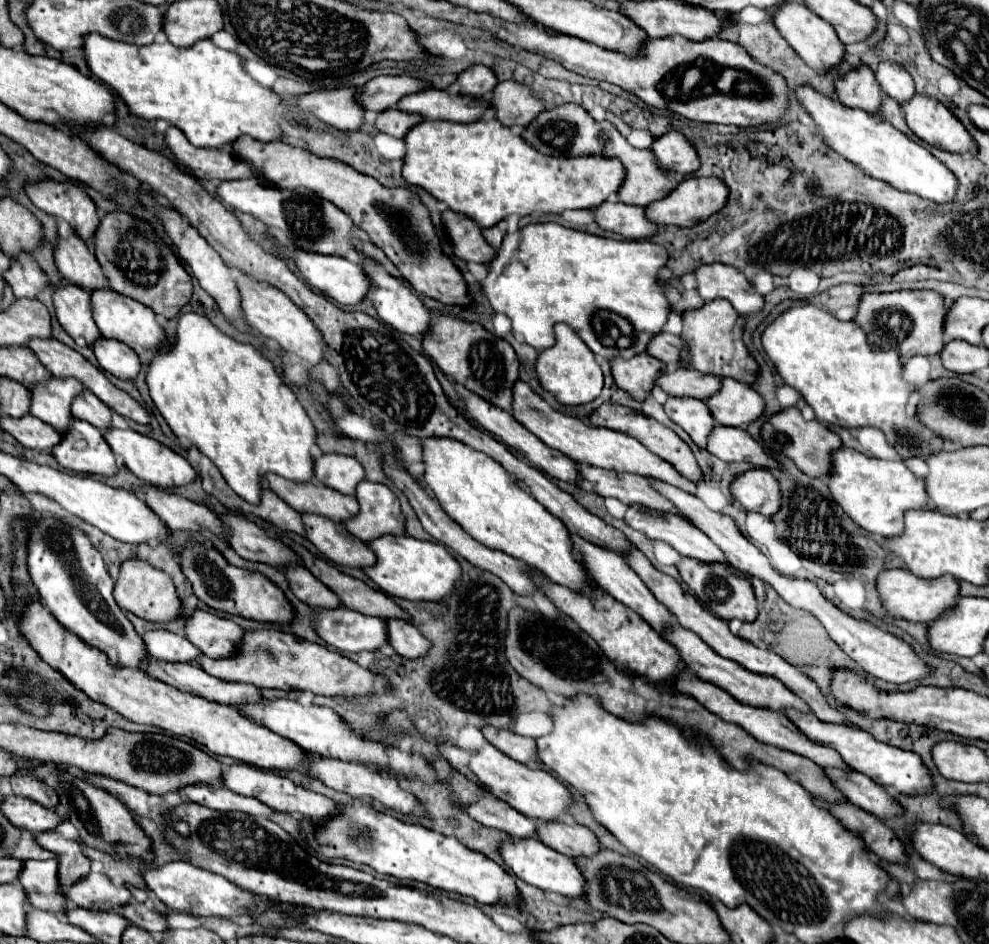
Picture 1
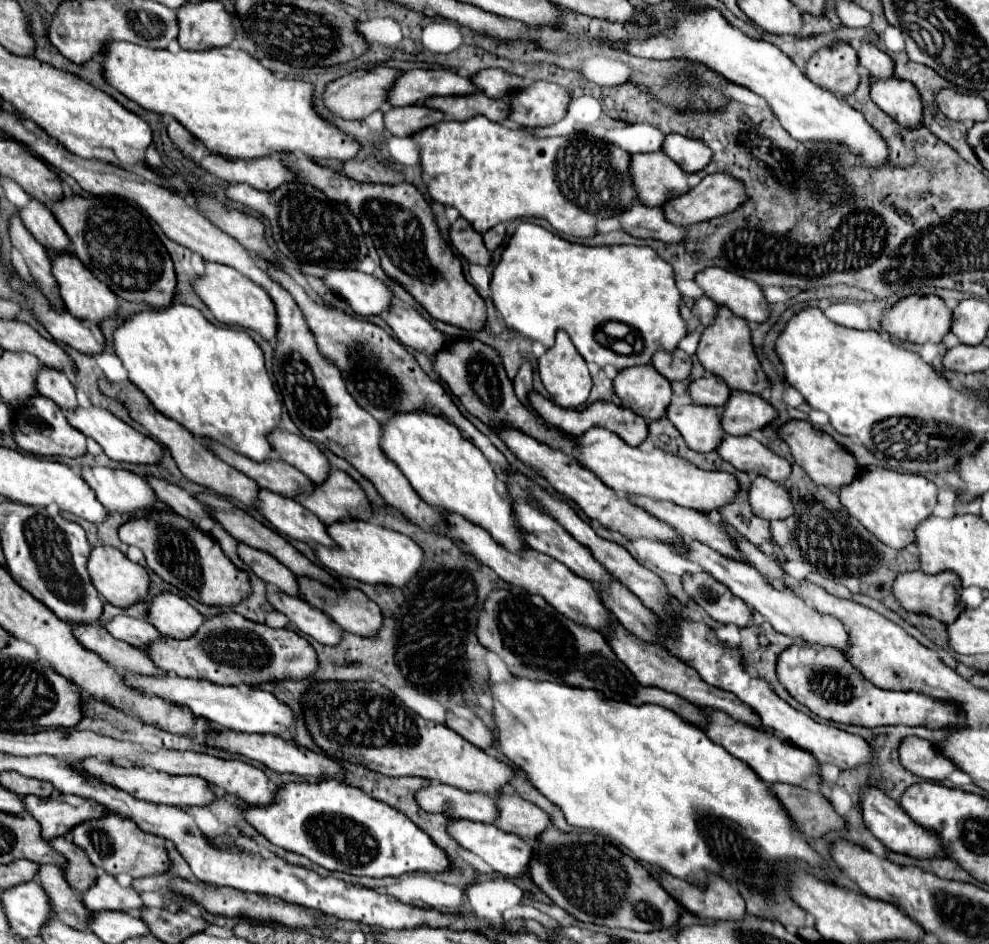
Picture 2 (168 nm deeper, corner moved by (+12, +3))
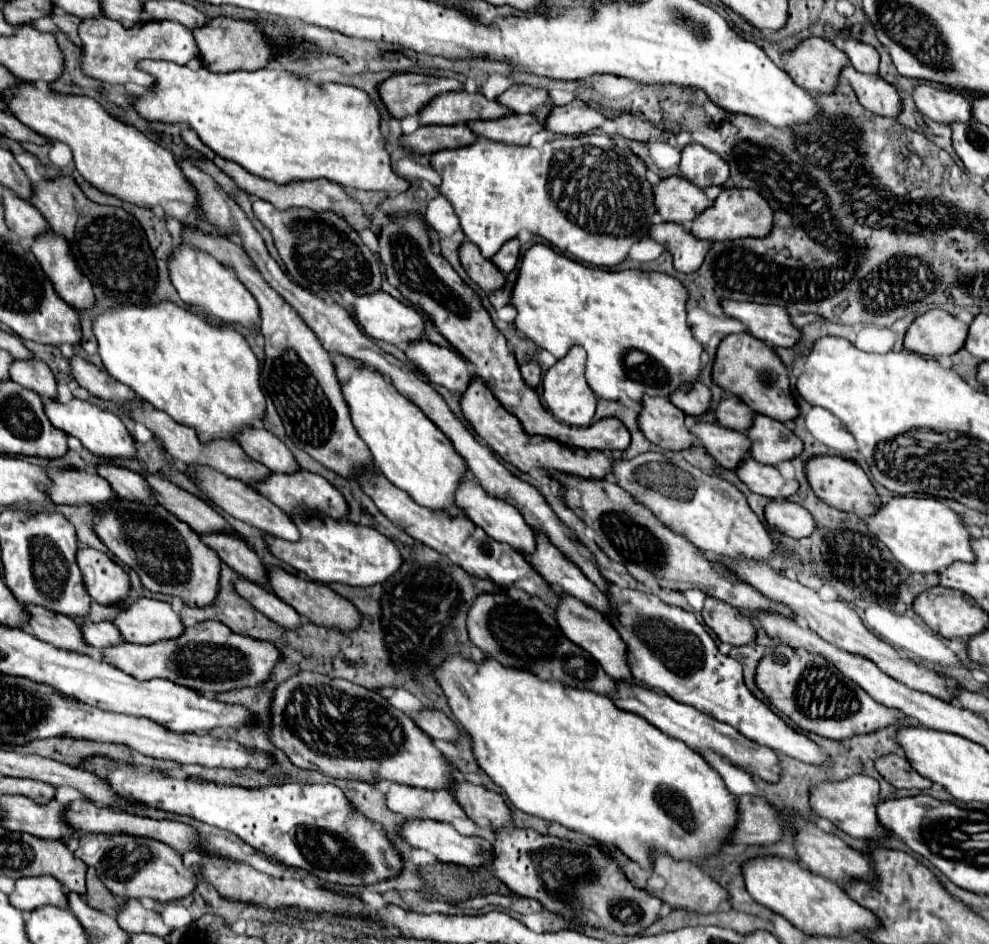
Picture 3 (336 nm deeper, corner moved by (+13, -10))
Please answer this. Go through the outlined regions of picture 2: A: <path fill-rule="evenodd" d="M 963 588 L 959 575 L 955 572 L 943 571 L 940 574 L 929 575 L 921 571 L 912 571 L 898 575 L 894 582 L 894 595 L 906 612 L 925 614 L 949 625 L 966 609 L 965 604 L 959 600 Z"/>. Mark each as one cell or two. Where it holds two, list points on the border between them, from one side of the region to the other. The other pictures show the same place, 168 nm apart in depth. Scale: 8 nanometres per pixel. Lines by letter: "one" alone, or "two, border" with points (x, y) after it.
A: one

